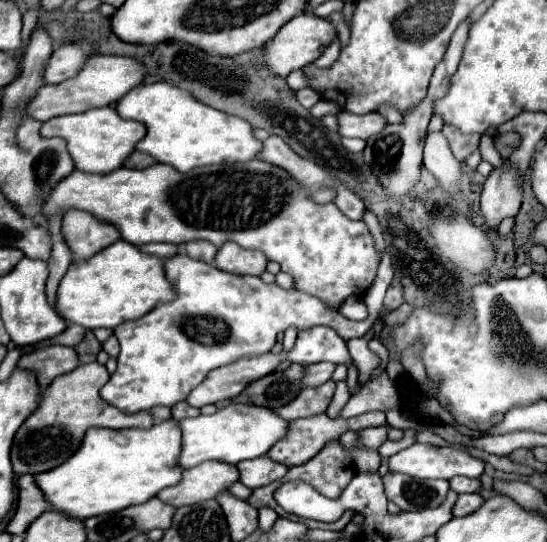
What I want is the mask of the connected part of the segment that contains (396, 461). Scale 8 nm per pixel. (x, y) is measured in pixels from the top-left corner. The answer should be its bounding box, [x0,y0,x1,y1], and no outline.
[389,444,485,478]

